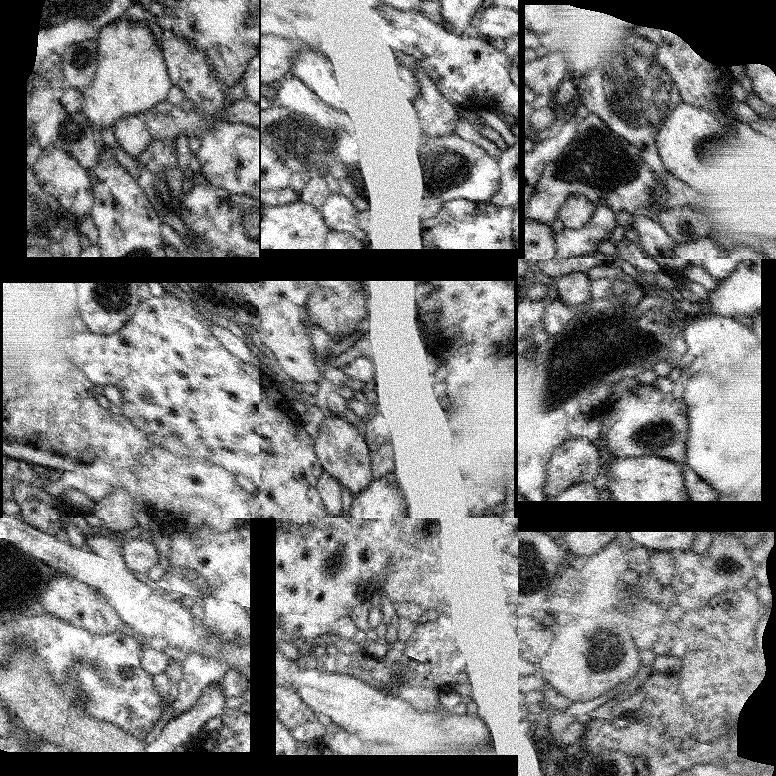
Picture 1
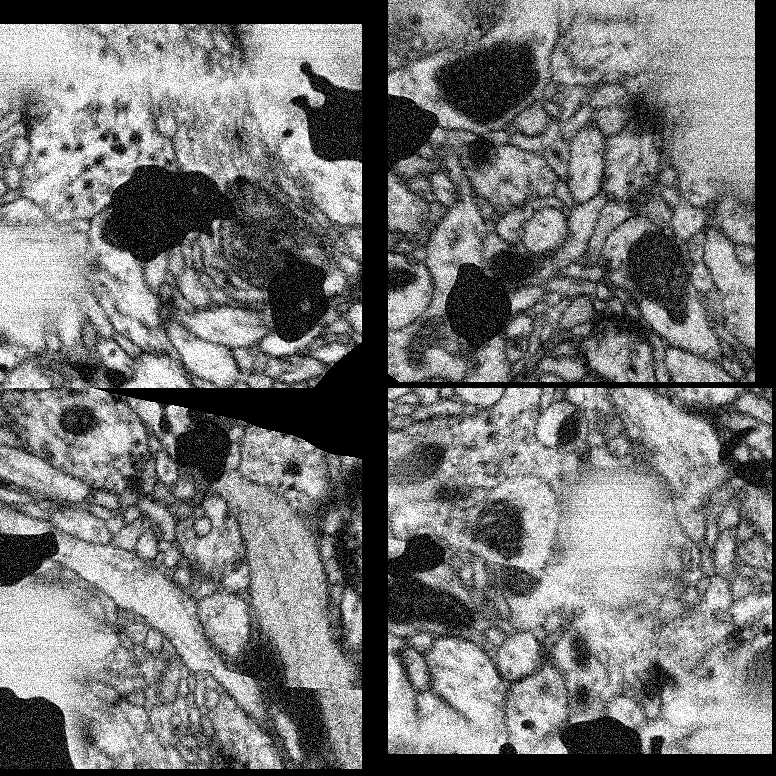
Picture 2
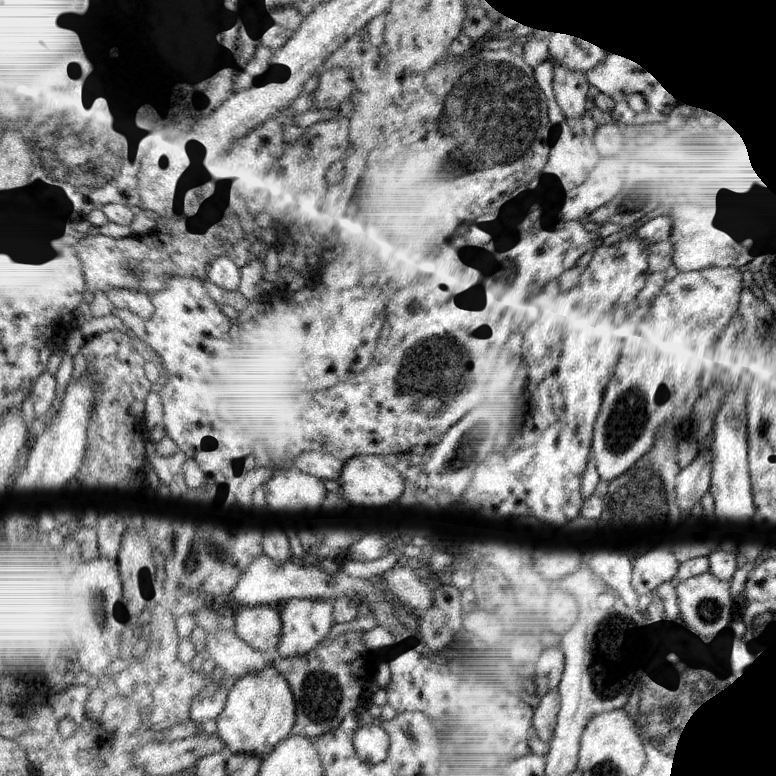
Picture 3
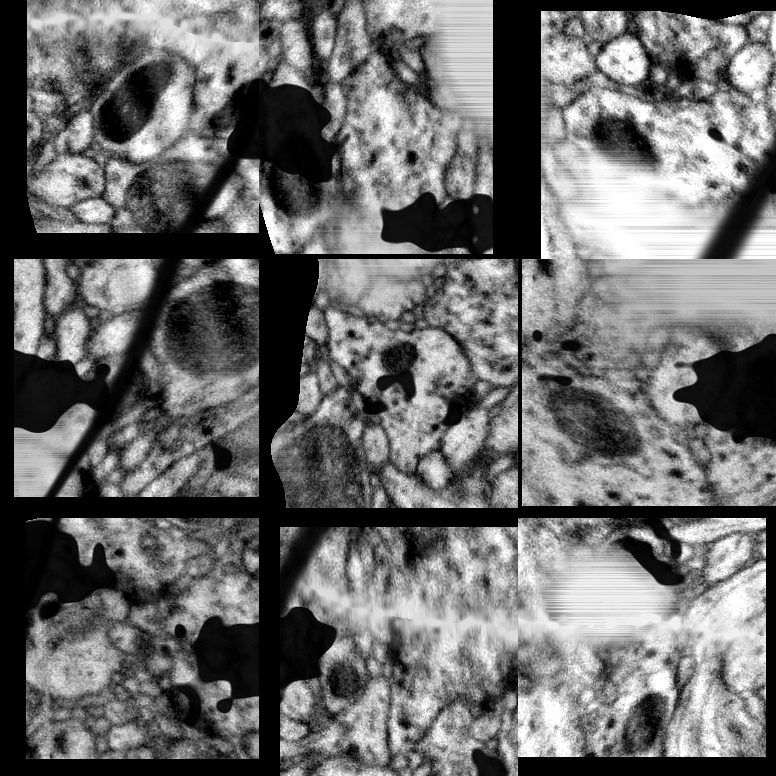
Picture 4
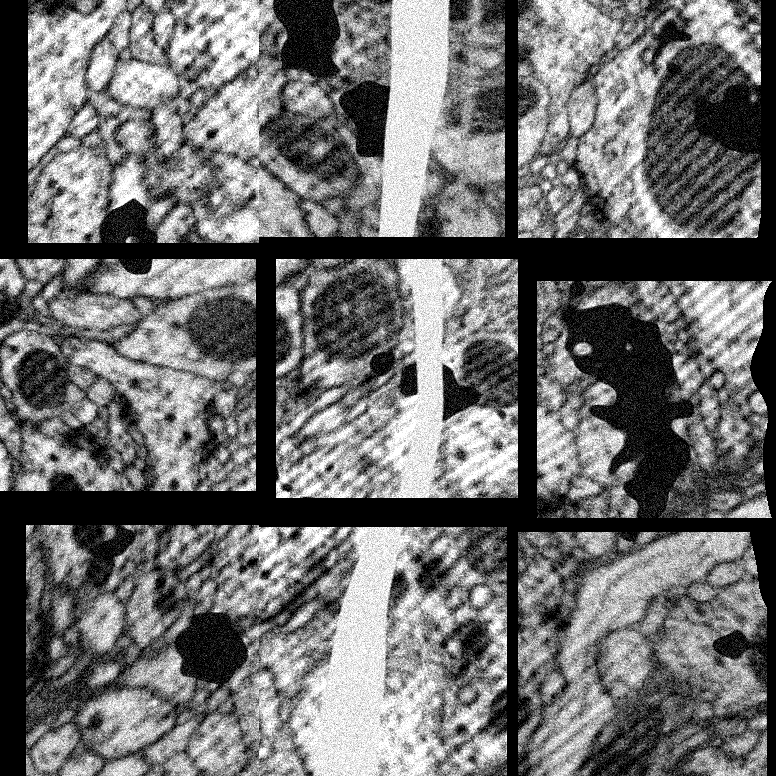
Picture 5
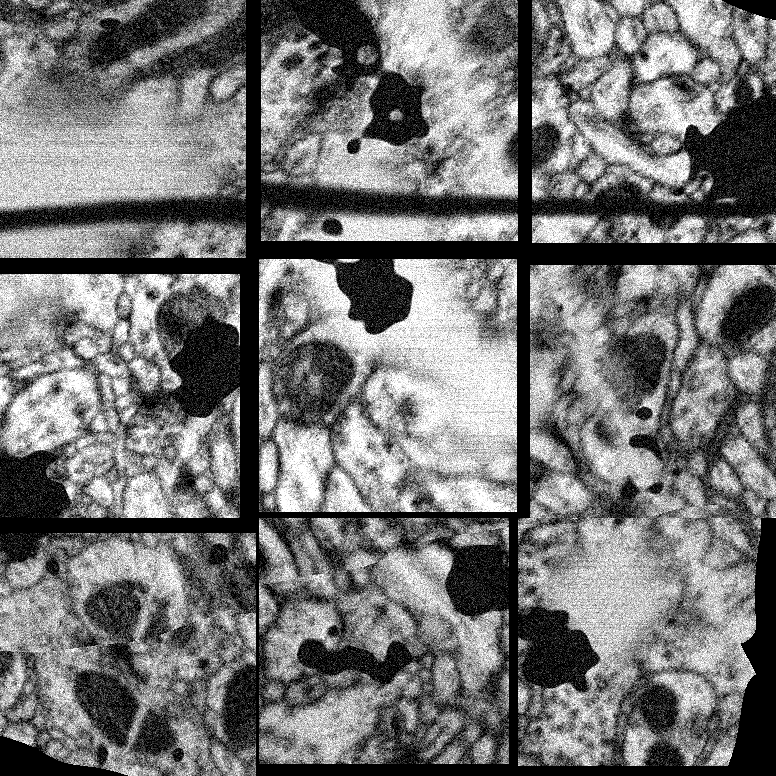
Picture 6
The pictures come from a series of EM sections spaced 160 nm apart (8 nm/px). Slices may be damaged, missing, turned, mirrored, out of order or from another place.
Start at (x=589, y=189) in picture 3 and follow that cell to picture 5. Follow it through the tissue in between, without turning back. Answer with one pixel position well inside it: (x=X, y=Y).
(x=120, y=775)

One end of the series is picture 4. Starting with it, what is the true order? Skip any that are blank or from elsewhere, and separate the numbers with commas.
4, 5, 6, 2, 1, 3

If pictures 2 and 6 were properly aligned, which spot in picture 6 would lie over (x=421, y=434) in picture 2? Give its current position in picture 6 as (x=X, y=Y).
(x=67, y=702)

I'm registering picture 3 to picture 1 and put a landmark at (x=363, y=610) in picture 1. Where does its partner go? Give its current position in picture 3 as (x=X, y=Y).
(x=167, y=458)

